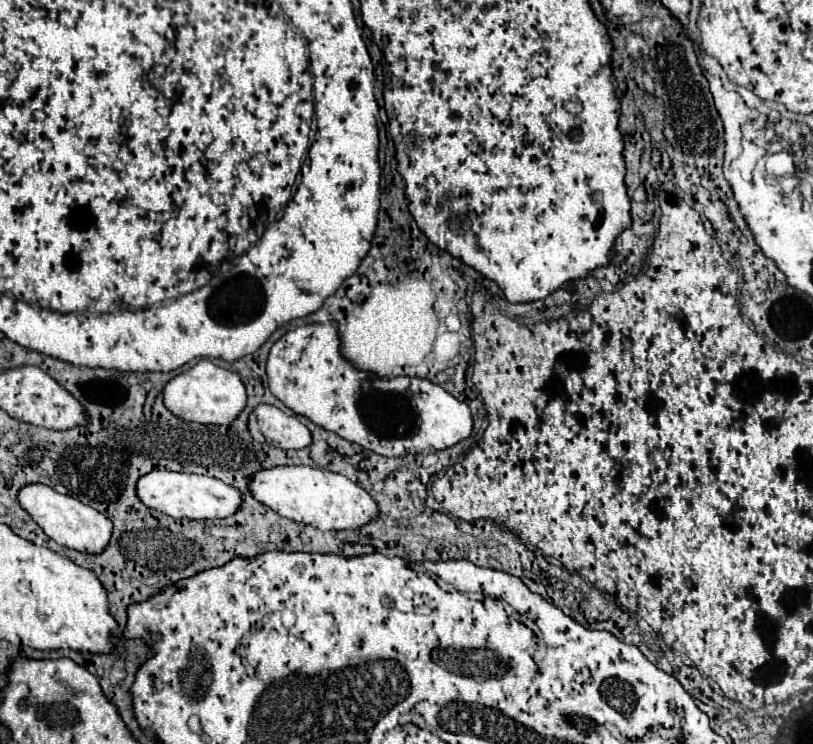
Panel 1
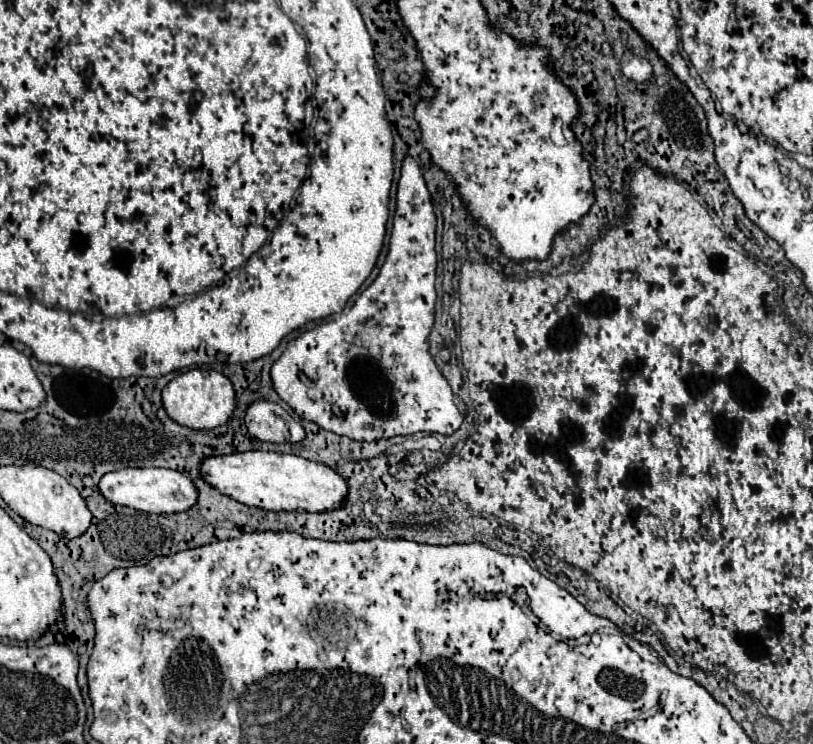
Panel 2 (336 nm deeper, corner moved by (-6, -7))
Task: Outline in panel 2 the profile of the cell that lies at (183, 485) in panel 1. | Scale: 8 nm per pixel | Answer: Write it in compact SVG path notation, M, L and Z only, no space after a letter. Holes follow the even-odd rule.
M119 469L115 473L105 473L99 481L99 491L111 503L157 515L189 511L197 505L199 499L199 491L193 481L173 469Z

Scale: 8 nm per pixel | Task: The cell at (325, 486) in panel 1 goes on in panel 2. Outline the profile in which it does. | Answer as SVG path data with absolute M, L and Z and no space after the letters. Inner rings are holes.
M245 451L245 453L209 457L201 465L201 473L203 479L209 485L213 485L217 491L229 495L231 499L243 505L267 511L325 513L341 509L349 495L349 485L337 471L333 471L325 463L315 463L289 453Z

